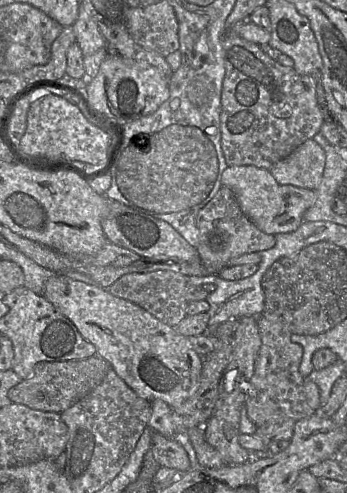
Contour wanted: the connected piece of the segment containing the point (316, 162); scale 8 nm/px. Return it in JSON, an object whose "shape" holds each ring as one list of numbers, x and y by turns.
{"shape":[[308,139,290,155,276,162,270,173,281,185,316,190,321,183,326,155,313,139]]}

